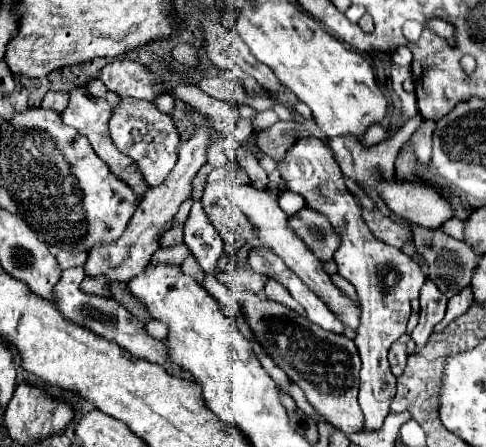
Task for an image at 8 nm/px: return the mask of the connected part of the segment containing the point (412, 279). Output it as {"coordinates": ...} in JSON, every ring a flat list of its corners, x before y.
{"coordinates":[[299,137,293,141,285,159,279,163,281,179,287,187,303,195,307,207,325,215,331,221,335,235,341,239,339,249,333,255,333,261,339,267,339,275,351,281,357,289,361,319,355,335,355,345,359,349,363,367,361,367,361,385,359,385,359,405,365,415,363,431,379,431,385,417,389,415,389,403,395,395,395,375,387,363,389,347,405,333,411,299,419,297,419,289,425,283,423,269,405,255,401,249,391,247,377,239,367,227,361,207,345,185,341,167,337,165,331,149,317,137]]}

